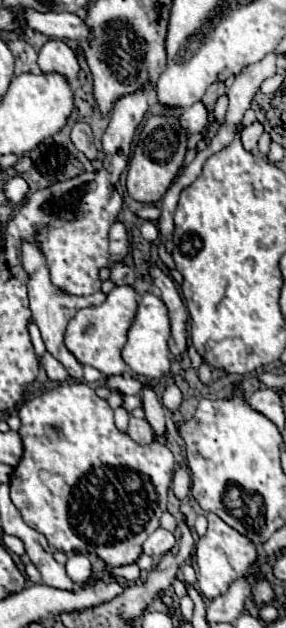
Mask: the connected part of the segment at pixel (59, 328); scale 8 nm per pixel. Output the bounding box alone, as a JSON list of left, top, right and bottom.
[20,242,106,380]

